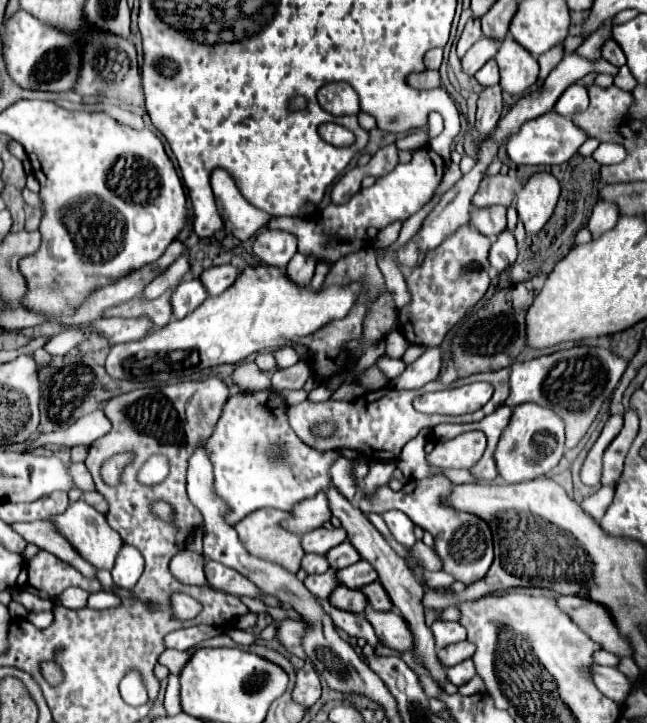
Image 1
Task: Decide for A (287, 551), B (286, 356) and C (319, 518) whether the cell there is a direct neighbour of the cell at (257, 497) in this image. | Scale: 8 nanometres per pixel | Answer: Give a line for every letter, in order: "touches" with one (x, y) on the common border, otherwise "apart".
A: touches (260, 508)
B: apart
C: touches (305, 498)

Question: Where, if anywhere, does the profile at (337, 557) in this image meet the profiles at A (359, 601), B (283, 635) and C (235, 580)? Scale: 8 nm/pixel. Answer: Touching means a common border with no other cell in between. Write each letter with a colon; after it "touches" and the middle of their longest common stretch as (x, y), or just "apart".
A: apart
B: apart
C: apart

